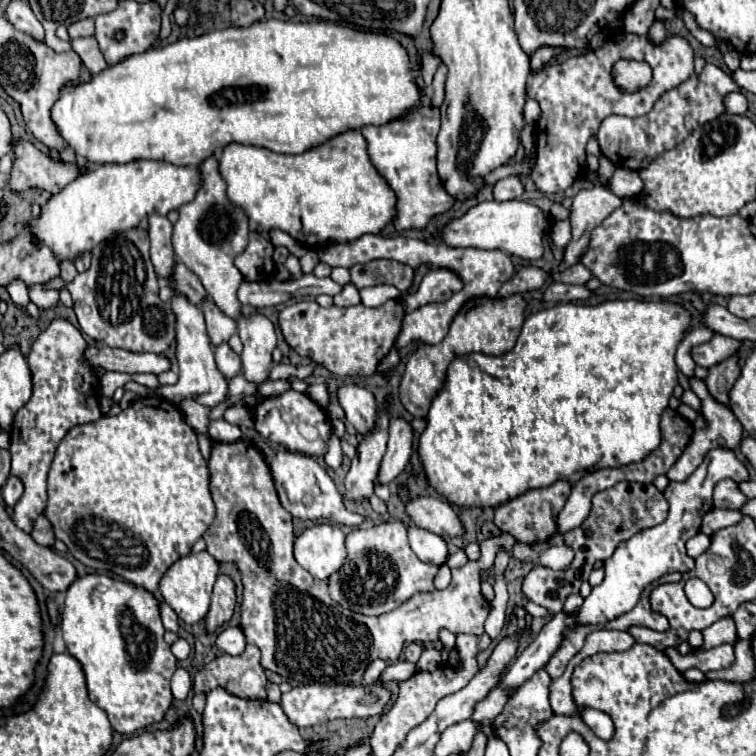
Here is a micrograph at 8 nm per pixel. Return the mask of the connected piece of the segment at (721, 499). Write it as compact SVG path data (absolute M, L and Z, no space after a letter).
M724 479L716 485L716 494L714 494L716 508L740 510L744 502L746 502L746 498L744 498L744 494L740 494L740 488L735 481Z

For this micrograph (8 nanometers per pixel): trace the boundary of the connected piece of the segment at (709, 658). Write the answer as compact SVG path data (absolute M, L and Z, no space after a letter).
M720 644L720 646L704 650L704 652L696 650L696 652L690 652L686 656L680 656L676 648L668 648L664 652L666 652L670 662L680 672L684 672L688 668L698 668L700 672L720 670L720 668L728 668L734 662L734 648L732 648L732 644Z

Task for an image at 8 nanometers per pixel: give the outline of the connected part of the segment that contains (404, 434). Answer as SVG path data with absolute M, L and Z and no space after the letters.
M392 418L390 422L390 438L388 438L388 450L382 458L380 472L376 478L376 484L390 484L394 482L406 468L406 462L412 452L412 428L406 420Z

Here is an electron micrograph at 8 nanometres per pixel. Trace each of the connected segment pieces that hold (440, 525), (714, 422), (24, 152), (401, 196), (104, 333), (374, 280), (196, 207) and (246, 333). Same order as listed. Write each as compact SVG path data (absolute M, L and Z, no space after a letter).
M432 496L410 498L404 504L404 510L406 510L408 518L412 520L412 524L418 528L424 528L424 530L440 534L440 536L462 534L462 526L460 526L456 510L440 498L432 498Z
M690 378L690 388L696 392L696 396L698 396L700 402L702 402L700 412L702 412L702 416L704 416L704 420L706 420L706 428L694 430L692 442L688 444L688 450L684 450L684 454L678 458L676 466L672 466L672 470L668 470L666 476L668 476L670 480L678 480L678 482L686 480L686 478L696 470L696 466L700 466L700 462L702 462L702 458L706 456L708 450L712 450L712 448L716 448L716 446L738 448L738 444L740 444L740 440L742 440L742 432L744 432L744 430L742 430L742 424L738 422L738 418L734 416L734 412L730 410L730 406L716 402L716 400L708 394L708 388L706 388L706 382L704 382L704 380L700 380L700 378Z
M14 140L14 156L10 186L16 192L26 188L62 190L80 174L76 166L52 160L28 140Z
M420 106L406 118L392 120L384 126L362 126L360 132L368 142L368 154L376 170L386 178L398 196L396 230L424 230L430 220L452 208L454 198L444 190L436 174L436 134L440 130L440 108Z
M140 226L112 234L100 246L92 250L92 264L88 270L80 272L72 284L64 284L62 278L54 278L46 284L48 288L68 288L74 300L74 312L80 322L80 330L90 336L92 340L110 346L110 348L122 348L130 352L166 352L170 344L176 338L176 316L172 314L172 308L168 302L162 302L158 298L158 274L150 262L150 238L148 232Z
M372 260L366 264L354 264L350 268L350 276L352 276L352 284L356 284L358 288L392 284L404 292L412 284L414 270L396 260Z
M210 156L200 164L202 172L202 188L196 194L196 198L184 206L178 208L178 222L174 224L172 234L172 246L176 258L192 270L202 286L206 288L208 296L232 318L238 318L240 314L240 302L236 298L236 290L242 284L244 276L234 266L234 258L246 248L248 244L248 216L238 206L232 206L226 196L224 180L218 172L218 160L216 156Z
M250 314L236 320L238 334L244 344L242 368L244 378L256 384L268 380L272 368L272 350L276 348L274 324L262 314Z

